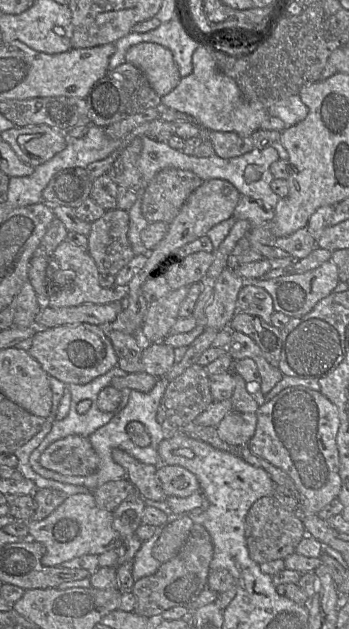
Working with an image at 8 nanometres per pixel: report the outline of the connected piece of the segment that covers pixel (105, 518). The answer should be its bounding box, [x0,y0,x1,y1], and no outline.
[23,492,119,566]

